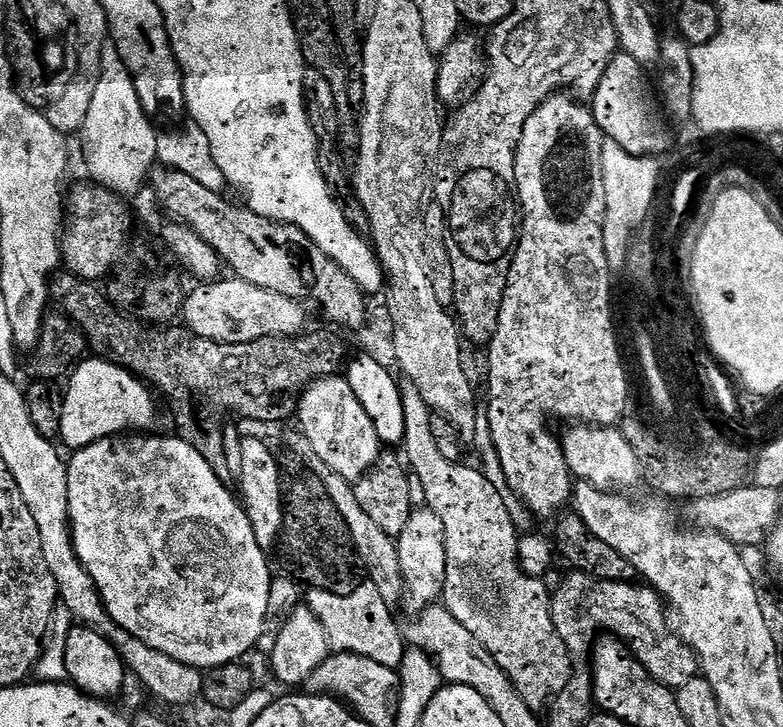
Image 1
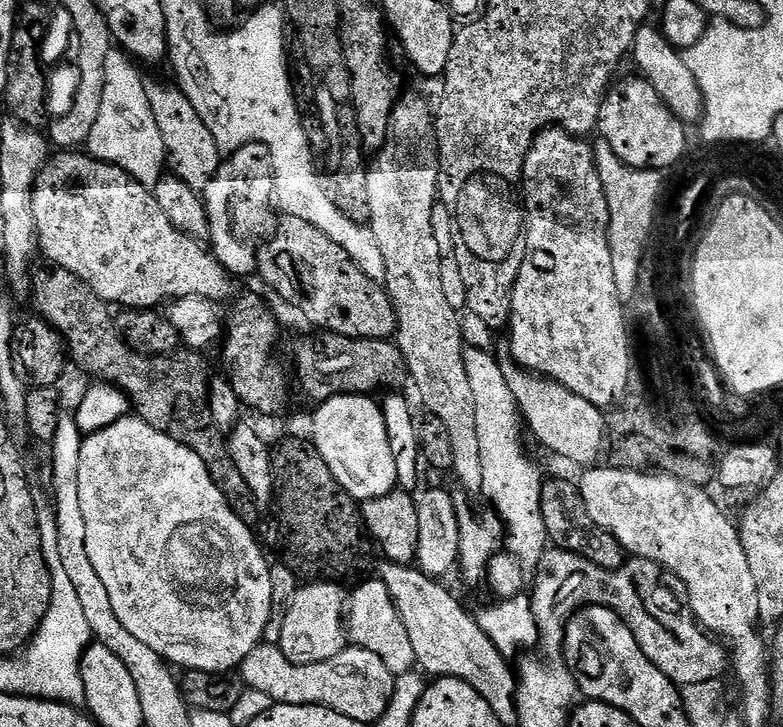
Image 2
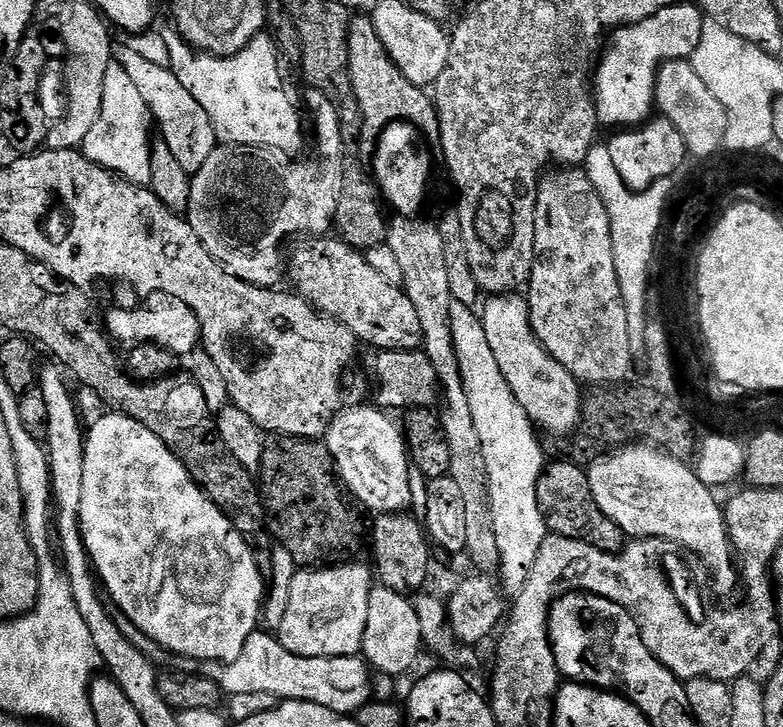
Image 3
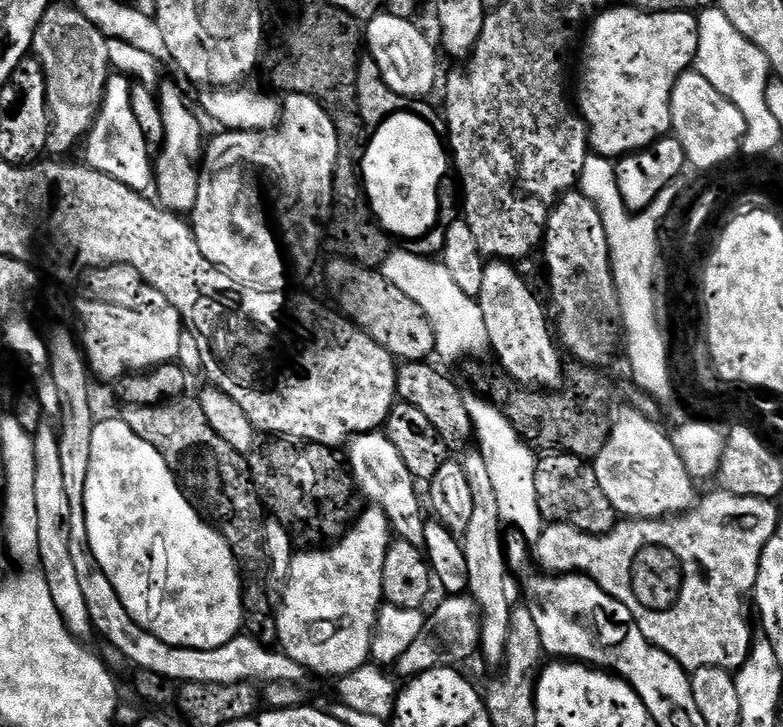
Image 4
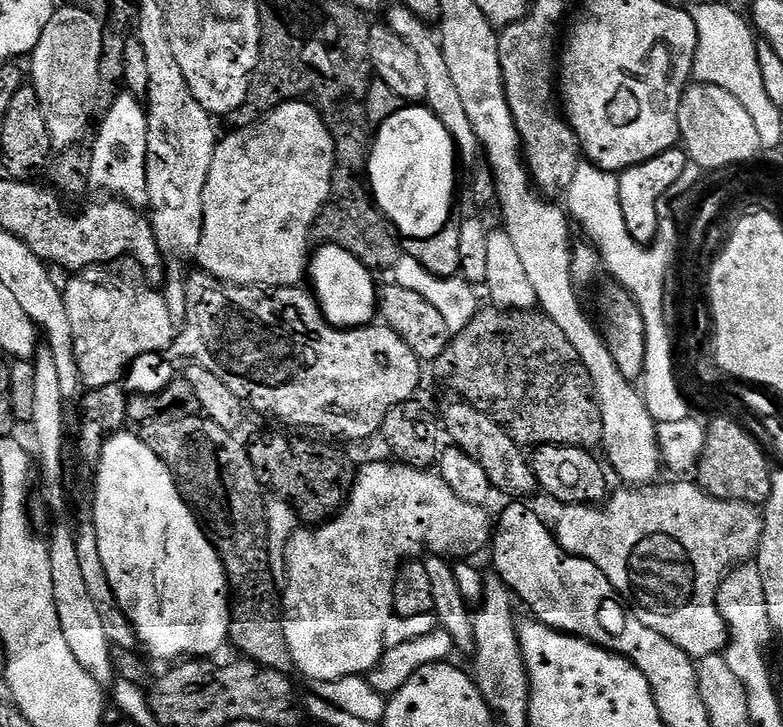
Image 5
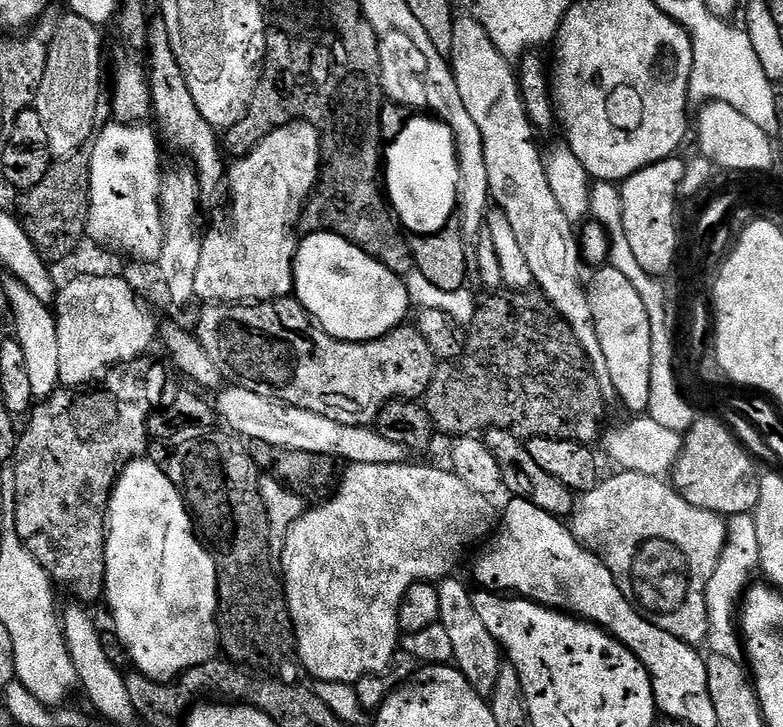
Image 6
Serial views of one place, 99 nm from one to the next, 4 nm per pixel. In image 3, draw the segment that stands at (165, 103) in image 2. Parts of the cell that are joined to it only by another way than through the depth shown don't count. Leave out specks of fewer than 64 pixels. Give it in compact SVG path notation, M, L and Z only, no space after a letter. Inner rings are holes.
M123 46L115 49L114 60L122 66L122 70L126 70L126 74L130 74L138 94L142 94L142 102L148 104L158 136L170 146L171 153L178 158L183 170L195 174L202 162L206 162L206 158L210 158L211 152L218 147L216 128L210 122L210 114L206 114L206 110L194 102L194 94L190 94L190 90L178 82L171 68L152 64L147 58L142 58L142 54Z

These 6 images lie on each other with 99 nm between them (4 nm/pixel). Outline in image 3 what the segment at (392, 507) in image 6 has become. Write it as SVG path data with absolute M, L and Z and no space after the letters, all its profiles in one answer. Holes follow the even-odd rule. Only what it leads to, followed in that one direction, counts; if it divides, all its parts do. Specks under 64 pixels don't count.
M349 562L297 571L290 587L290 602L278 639L290 654L310 658L355 656L363 649L366 610L374 587L374 572L367 563Z

